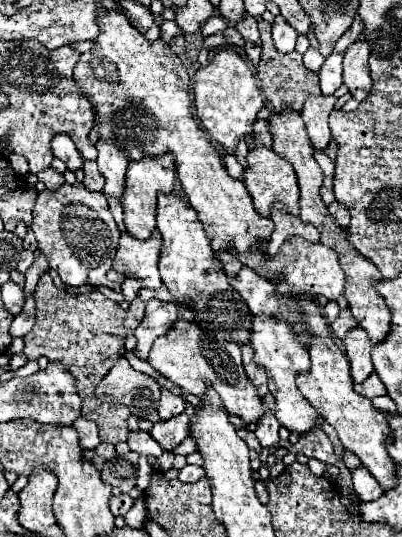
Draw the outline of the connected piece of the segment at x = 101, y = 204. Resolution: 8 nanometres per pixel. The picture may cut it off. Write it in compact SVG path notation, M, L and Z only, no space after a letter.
M65 183L57 191L41 191L33 207L33 231L49 267L59 273L65 285L111 285L105 275L111 269L121 233L103 193L87 191L83 183Z

